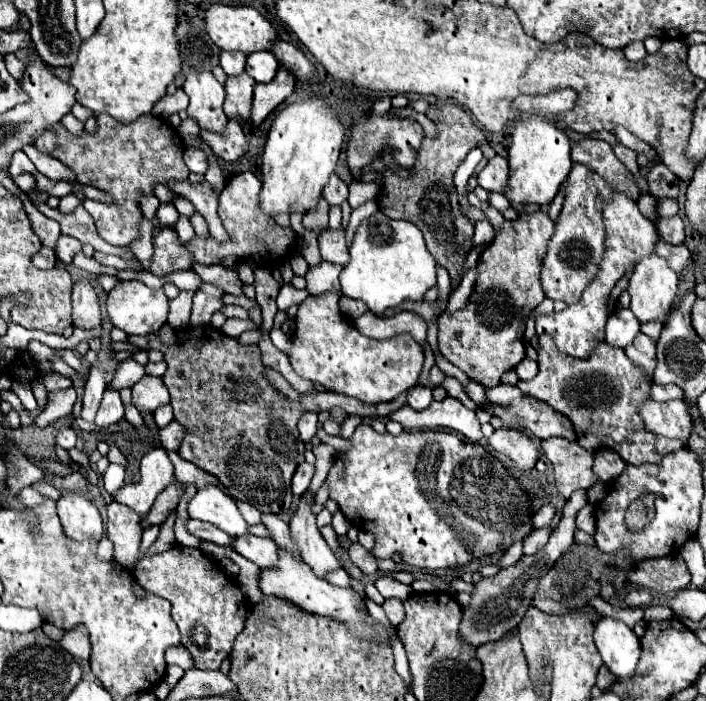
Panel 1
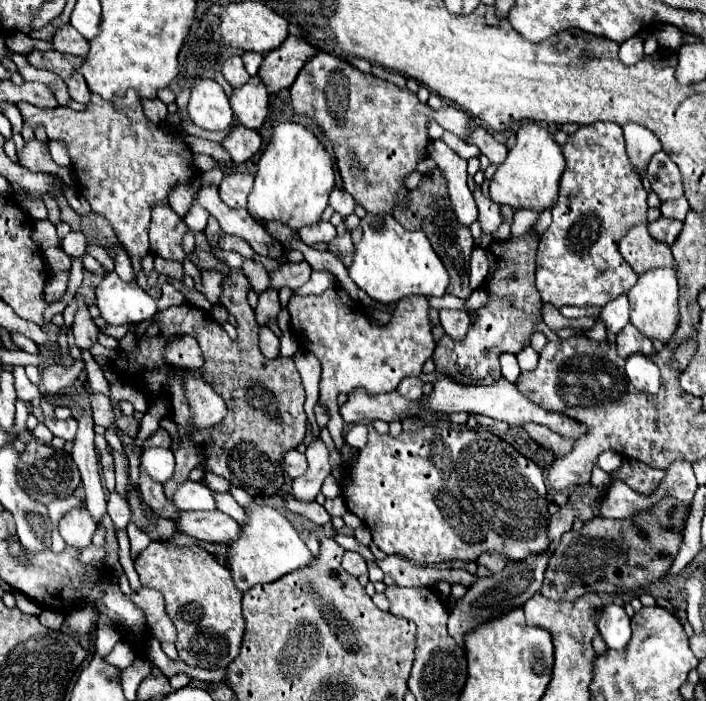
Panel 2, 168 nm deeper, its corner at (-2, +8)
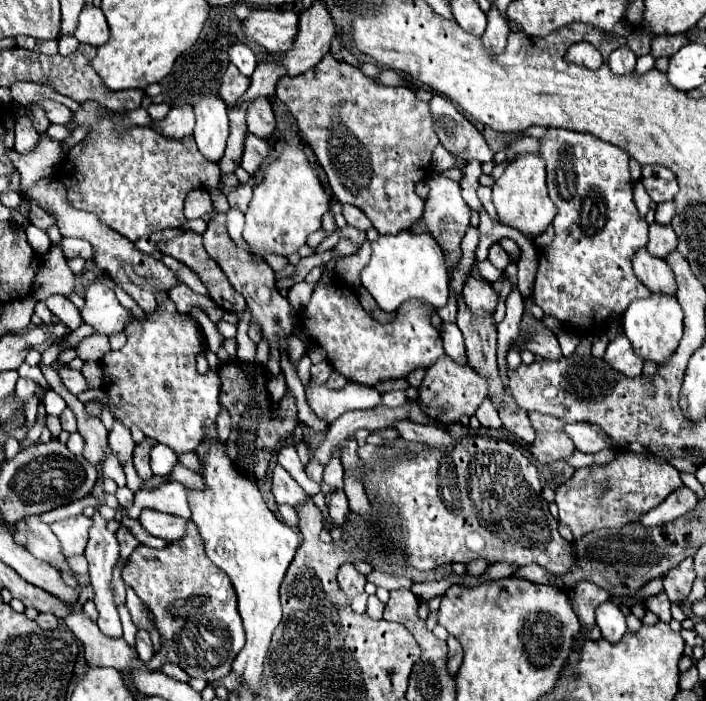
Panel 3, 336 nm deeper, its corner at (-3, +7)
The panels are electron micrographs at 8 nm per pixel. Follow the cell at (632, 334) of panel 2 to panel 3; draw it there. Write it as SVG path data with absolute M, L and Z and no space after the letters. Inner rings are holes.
M618 335L604 353L604 361L618 373L626 377L638 377L642 373L642 361L632 353L632 345L626 335Z

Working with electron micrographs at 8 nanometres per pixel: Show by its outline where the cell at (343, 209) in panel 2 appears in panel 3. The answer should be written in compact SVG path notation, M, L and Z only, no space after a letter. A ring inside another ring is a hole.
M344 205L344 211L342 211L344 219L348 221L348 225L360 229L360 231L368 231L372 227L370 219L358 209L358 207L352 207L352 205Z

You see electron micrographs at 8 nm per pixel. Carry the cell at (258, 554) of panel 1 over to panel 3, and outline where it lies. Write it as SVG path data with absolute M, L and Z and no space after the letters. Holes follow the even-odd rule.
M142 509L138 521L154 537L160 537L160 539L166 539L166 541L176 541L176 539L184 537L186 519L156 513L152 509Z

